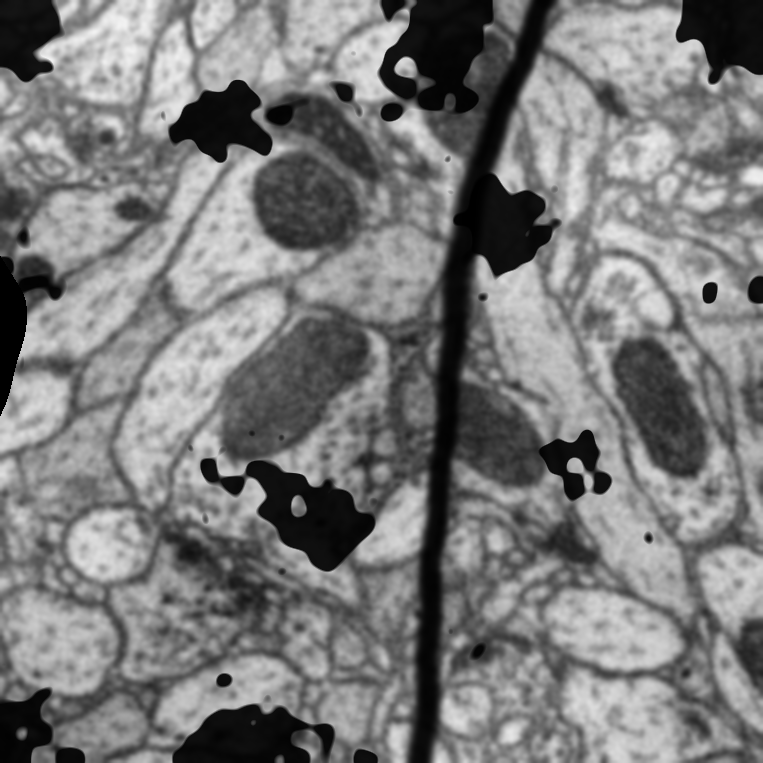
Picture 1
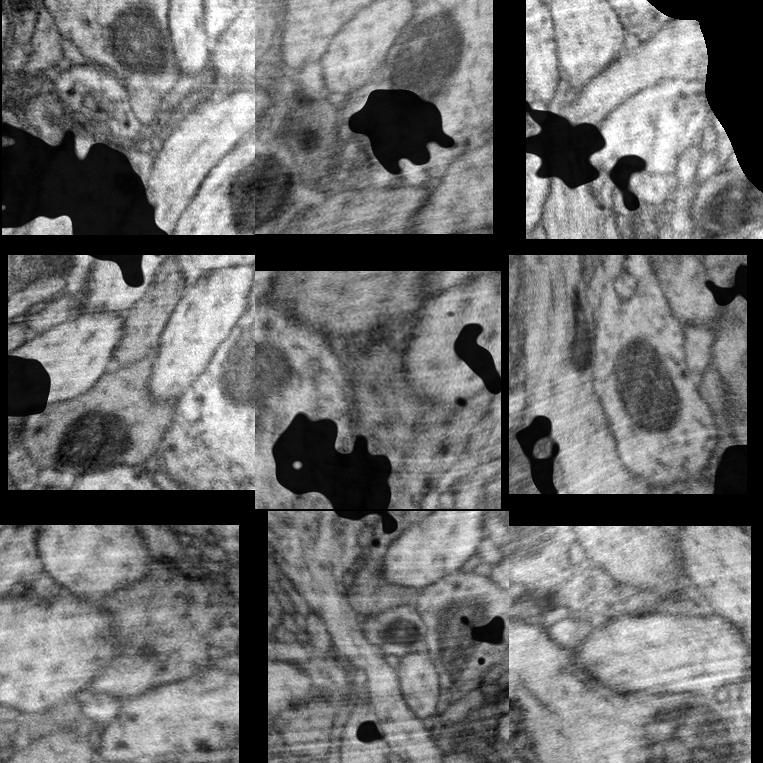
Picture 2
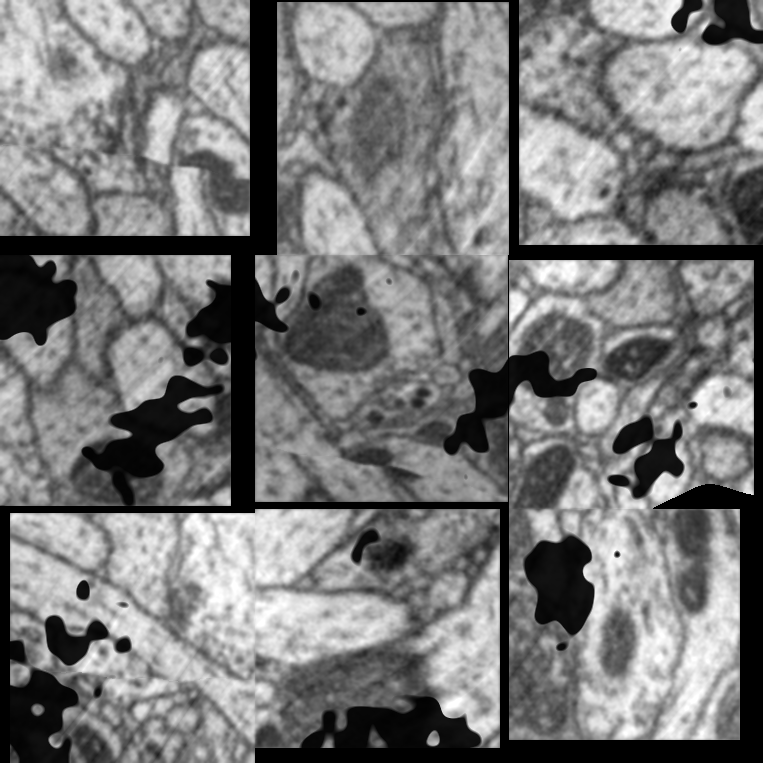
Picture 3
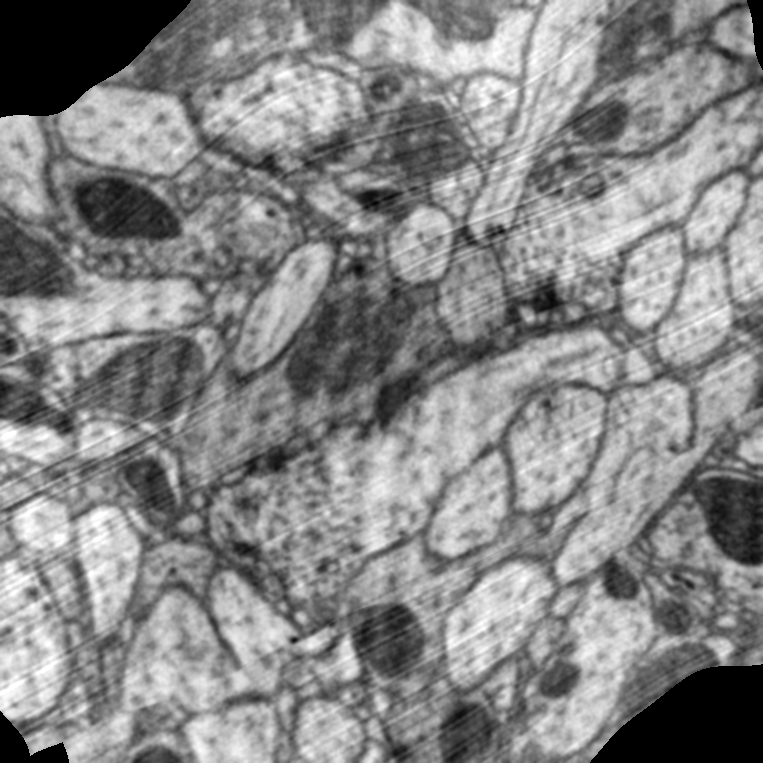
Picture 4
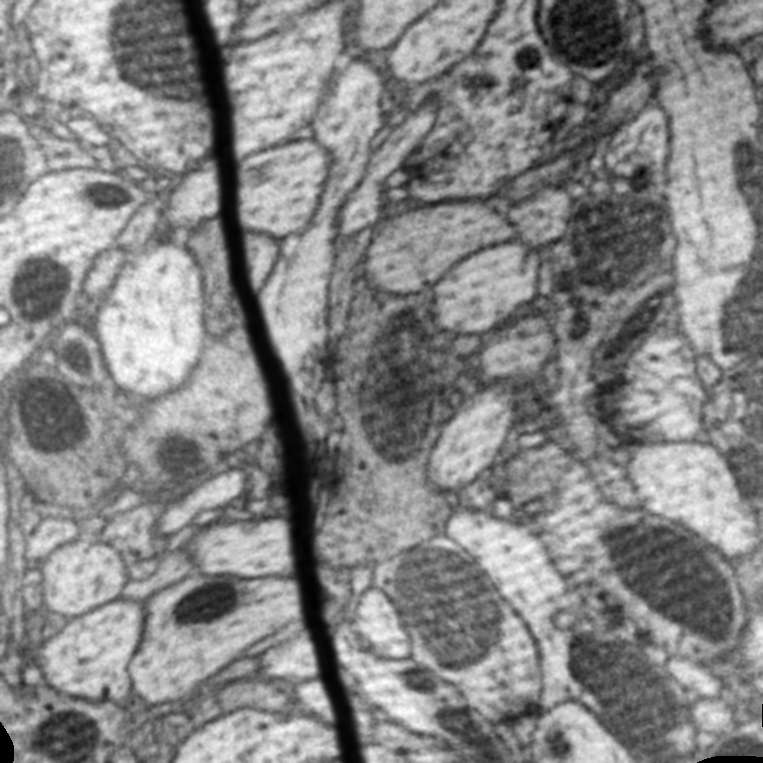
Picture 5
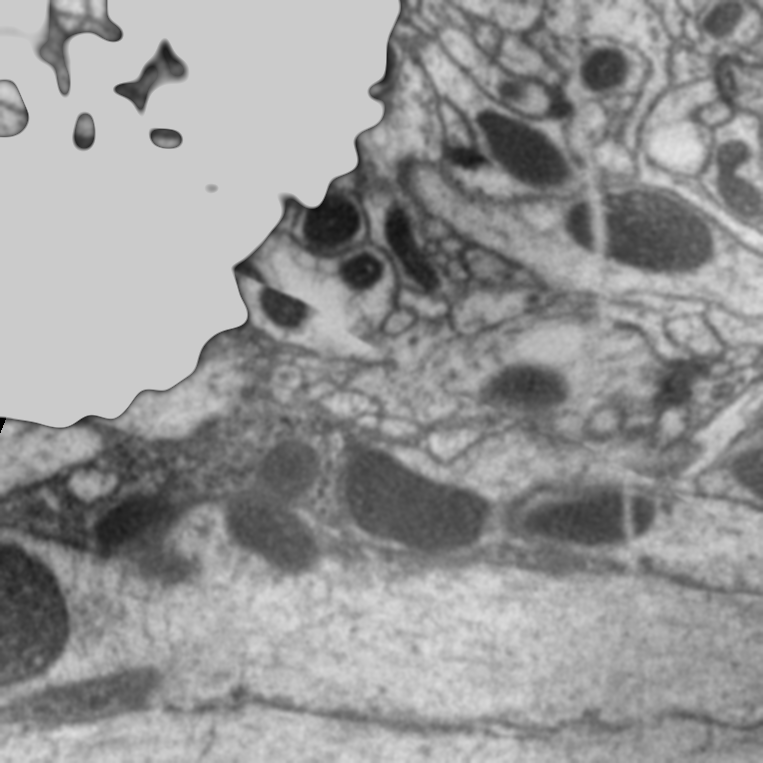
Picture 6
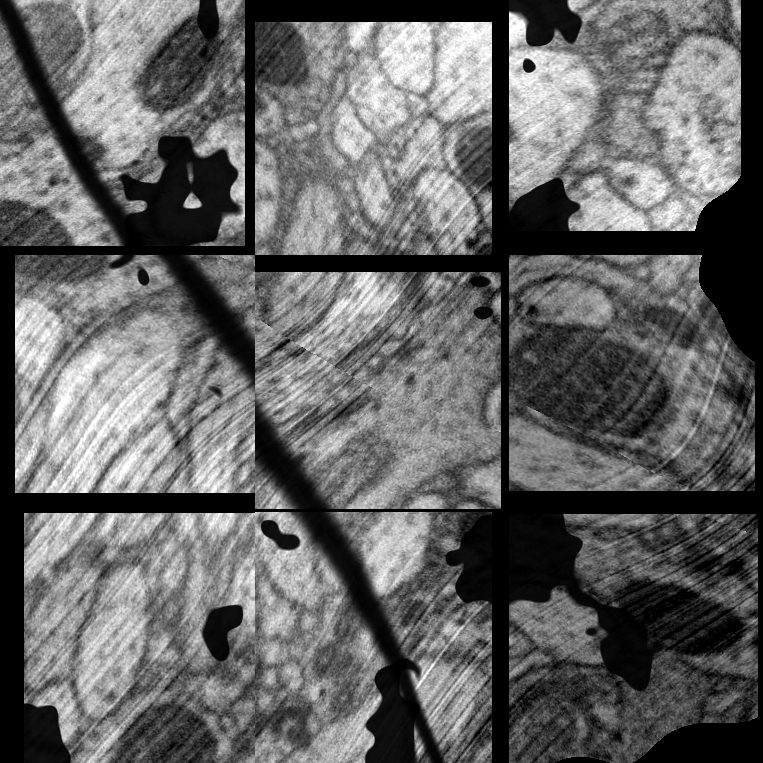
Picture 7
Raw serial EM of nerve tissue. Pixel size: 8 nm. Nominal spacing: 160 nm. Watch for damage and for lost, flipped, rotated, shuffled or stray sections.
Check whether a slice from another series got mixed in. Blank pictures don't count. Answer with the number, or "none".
6

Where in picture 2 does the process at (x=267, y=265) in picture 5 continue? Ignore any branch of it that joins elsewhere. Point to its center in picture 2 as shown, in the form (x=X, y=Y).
(x=207, y=312)

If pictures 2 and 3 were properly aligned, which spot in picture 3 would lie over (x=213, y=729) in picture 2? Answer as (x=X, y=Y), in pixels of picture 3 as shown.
(x=552, y=192)

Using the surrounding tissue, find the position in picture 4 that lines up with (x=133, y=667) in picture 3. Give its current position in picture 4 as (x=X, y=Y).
(x=495, y=139)

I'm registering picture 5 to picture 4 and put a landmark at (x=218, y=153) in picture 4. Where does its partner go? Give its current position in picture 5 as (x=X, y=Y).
(x=640, y=459)

